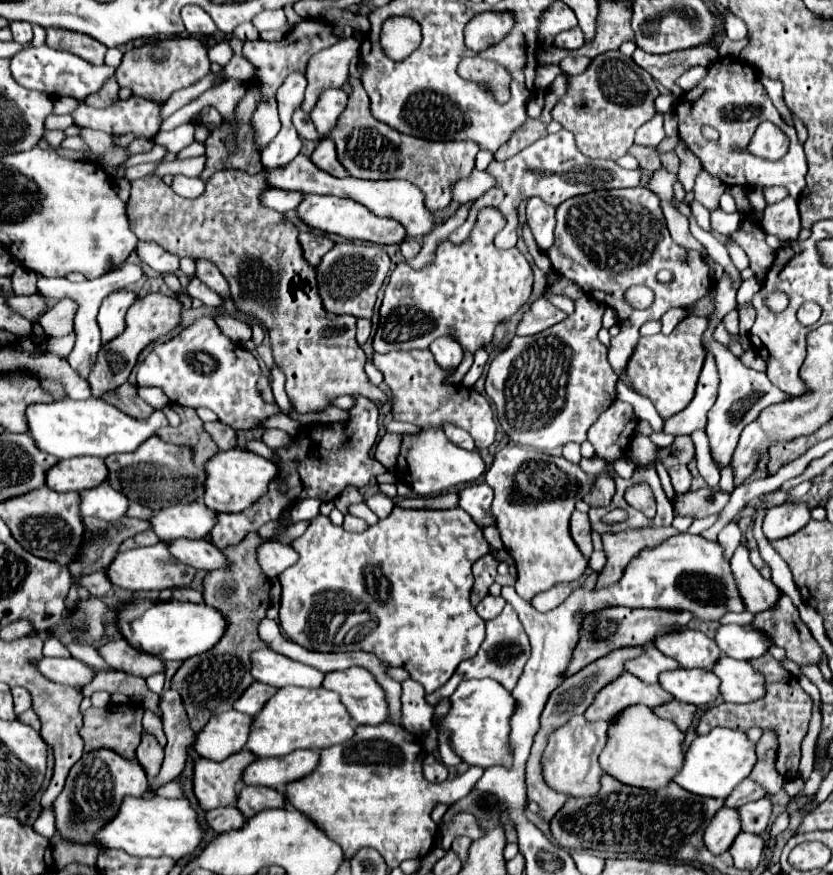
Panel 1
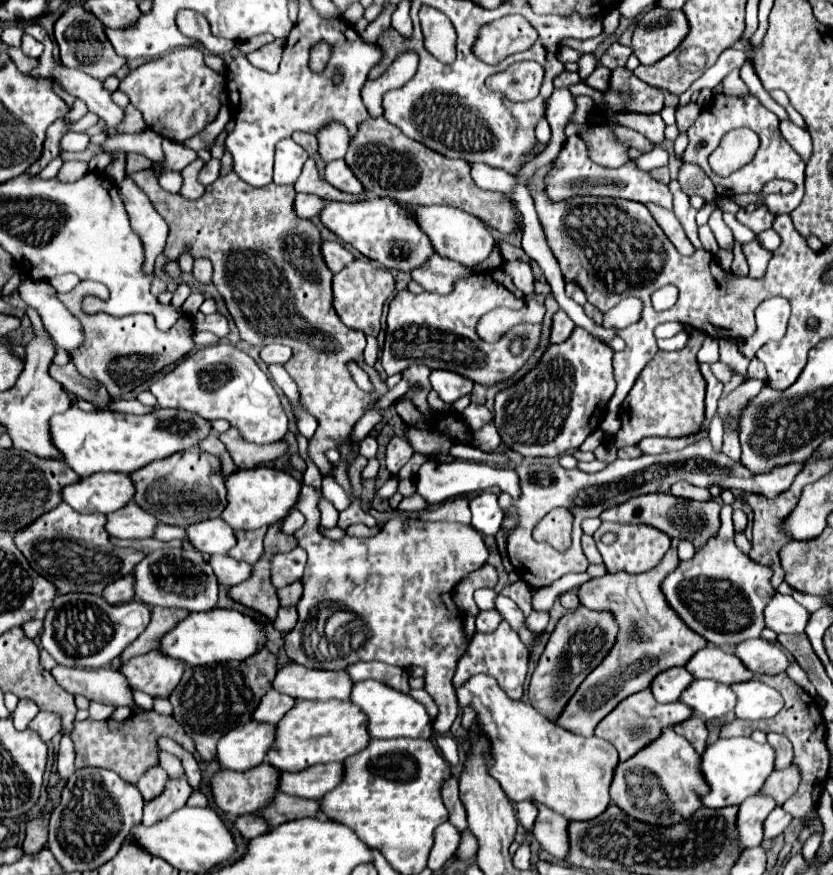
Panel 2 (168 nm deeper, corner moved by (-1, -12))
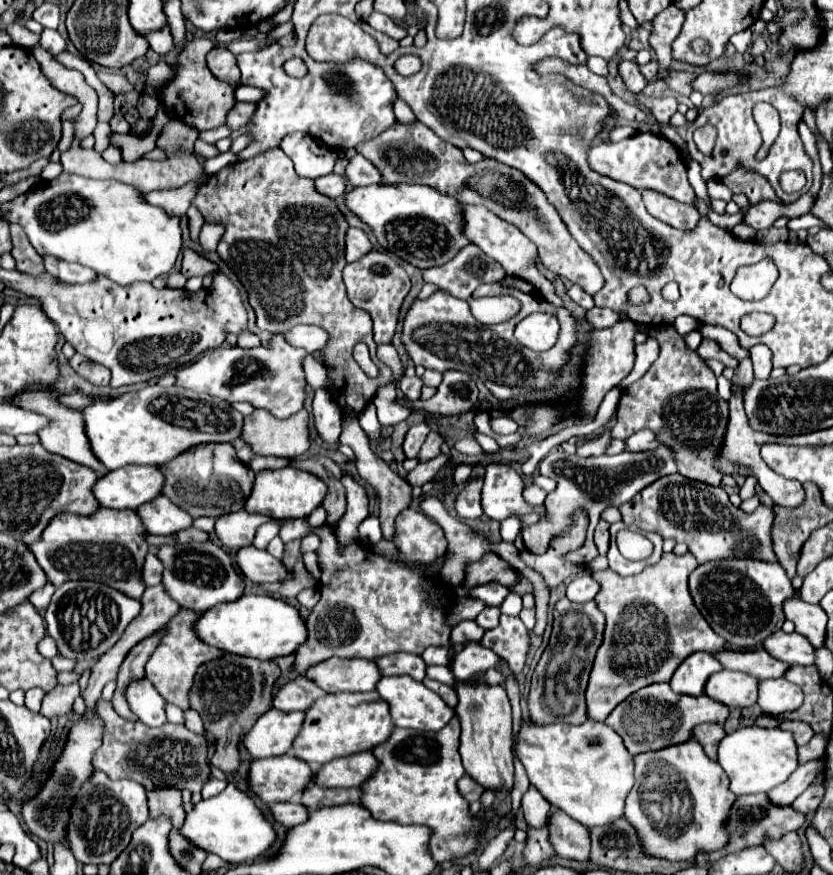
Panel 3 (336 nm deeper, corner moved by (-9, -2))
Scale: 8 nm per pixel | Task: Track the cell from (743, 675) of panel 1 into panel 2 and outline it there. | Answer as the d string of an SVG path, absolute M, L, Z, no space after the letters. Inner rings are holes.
M758 679L736 683L732 685L732 691L738 695L738 705L734 709L738 719L772 719L784 707L784 699L780 697L780 693L760 683Z

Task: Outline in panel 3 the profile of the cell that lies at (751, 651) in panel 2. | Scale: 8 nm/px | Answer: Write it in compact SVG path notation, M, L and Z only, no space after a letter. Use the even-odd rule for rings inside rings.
M774 631L768 639L762 641L762 647L778 661L788 665L812 665L814 663L814 647L800 633L784 633Z

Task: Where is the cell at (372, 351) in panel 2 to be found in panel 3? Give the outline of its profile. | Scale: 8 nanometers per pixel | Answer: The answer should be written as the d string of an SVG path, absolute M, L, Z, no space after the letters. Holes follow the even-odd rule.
M380 343L376 349L376 355L382 363L386 363L388 367L392 367L394 373L400 373L400 357L396 353L396 349L390 343Z

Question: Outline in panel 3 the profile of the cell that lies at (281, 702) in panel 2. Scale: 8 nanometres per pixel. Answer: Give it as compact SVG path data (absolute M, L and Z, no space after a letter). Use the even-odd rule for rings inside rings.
M294 677L276 693L274 707L280 711L306 711L320 695L326 695L320 687L304 677Z

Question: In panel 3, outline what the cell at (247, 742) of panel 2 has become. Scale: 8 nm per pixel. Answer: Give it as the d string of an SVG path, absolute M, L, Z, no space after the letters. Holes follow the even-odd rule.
M270 709L256 719L250 731L242 735L242 745L252 755L252 759L276 757L290 751L294 737L300 731L304 721L304 713L284 713L278 709Z

